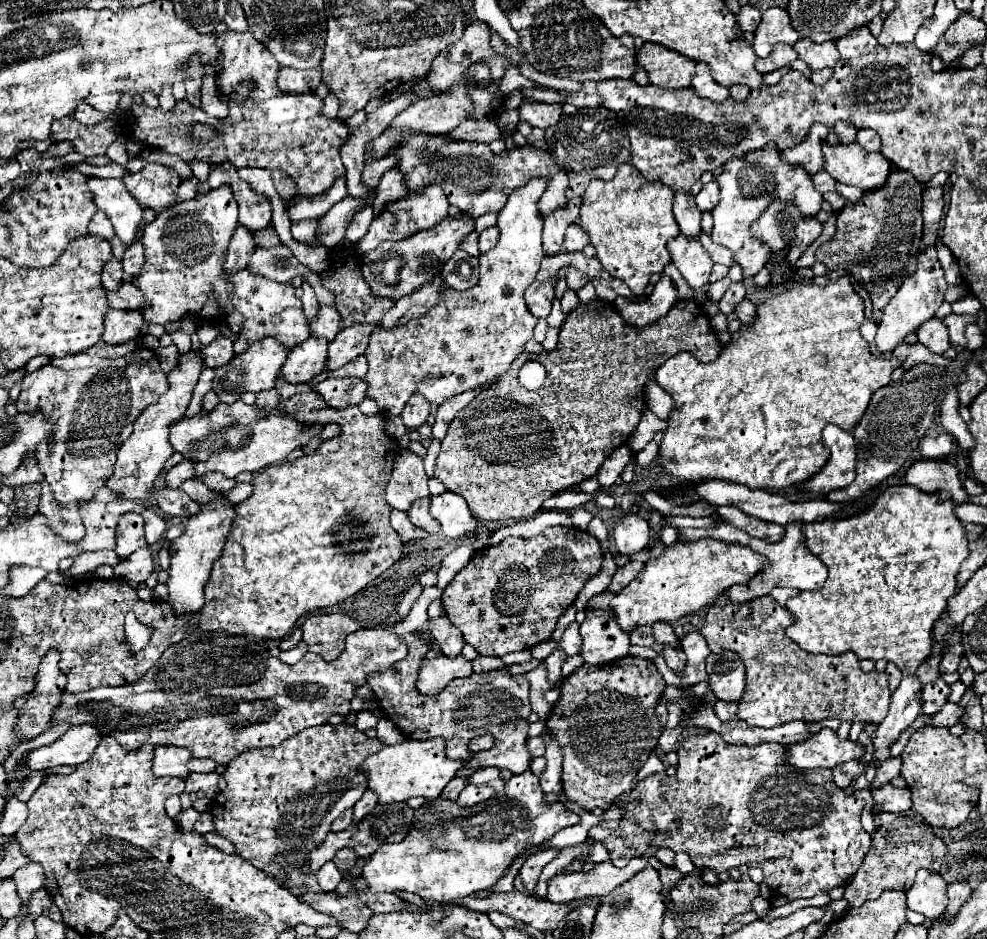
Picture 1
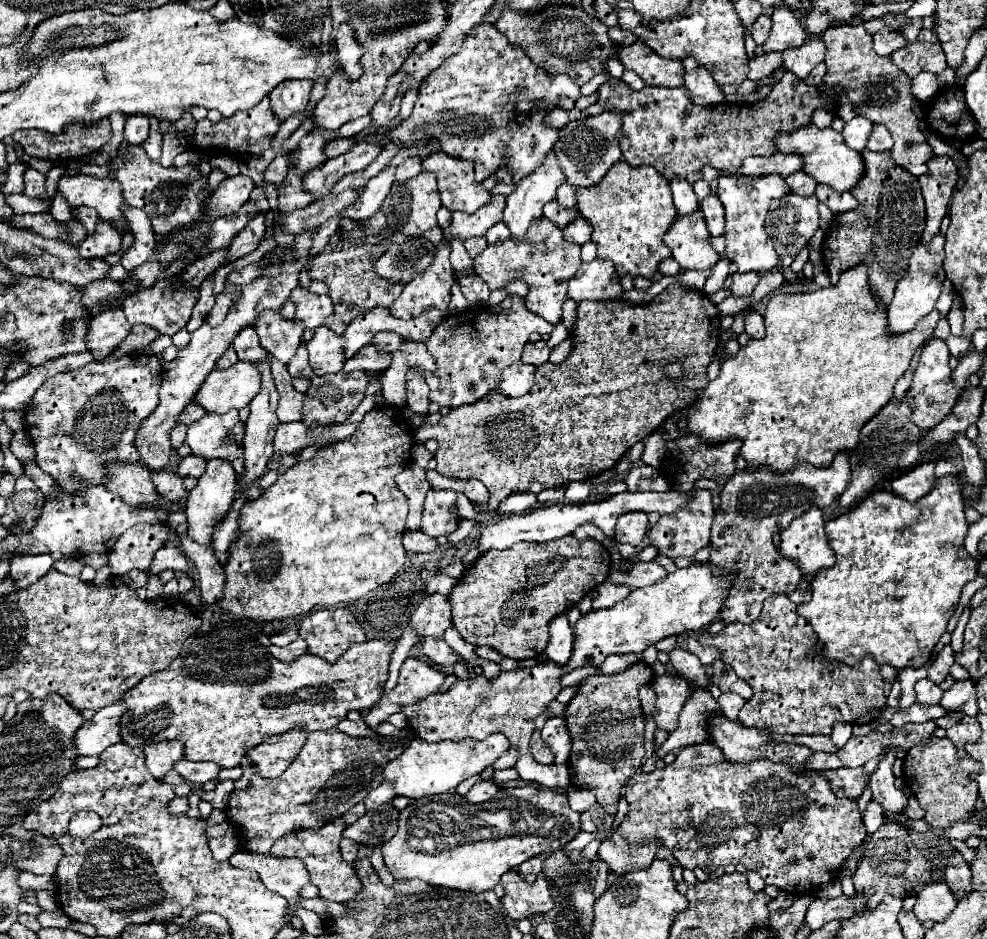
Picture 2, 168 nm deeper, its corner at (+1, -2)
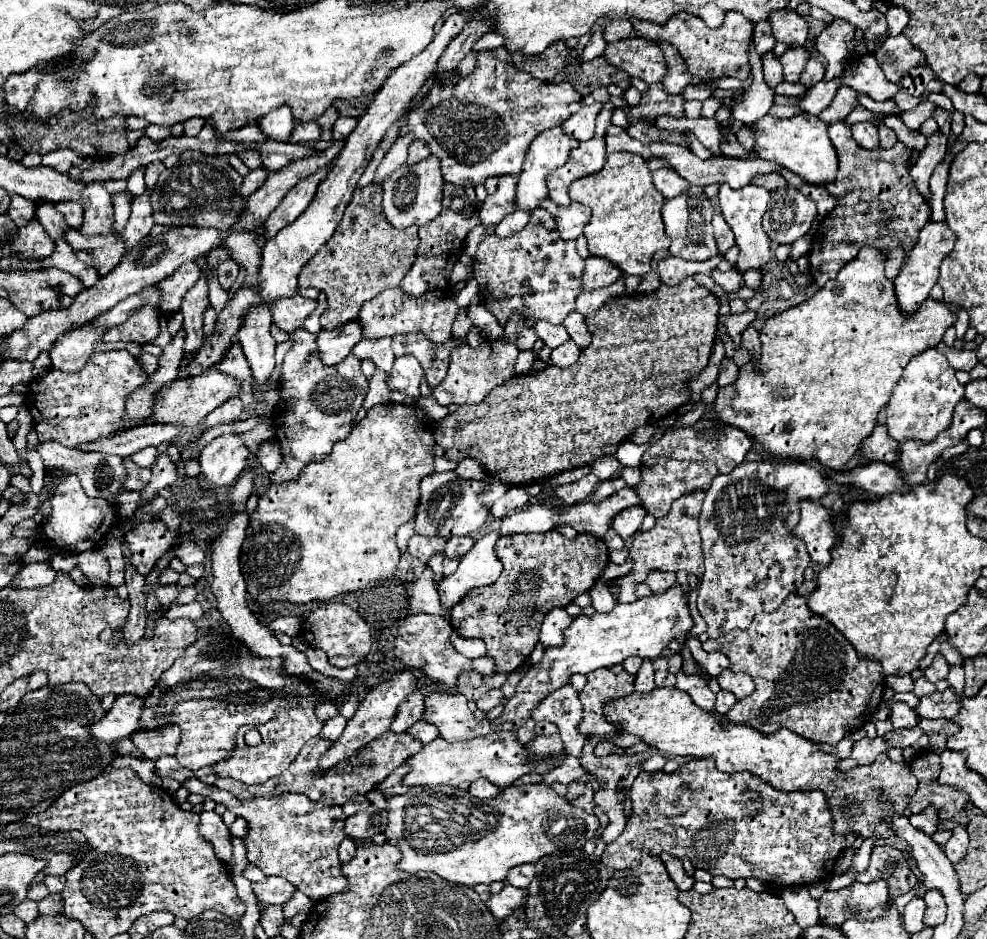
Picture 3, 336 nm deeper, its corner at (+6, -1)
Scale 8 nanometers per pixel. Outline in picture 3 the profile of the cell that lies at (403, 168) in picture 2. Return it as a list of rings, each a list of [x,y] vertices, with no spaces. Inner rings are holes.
[[[415,139],[411,143],[411,147],[409,147],[409,155],[419,155],[419,159],[407,159],[407,163],[419,163],[421,159],[429,157],[431,151],[429,151],[429,147],[427,147],[427,143],[423,139]]]

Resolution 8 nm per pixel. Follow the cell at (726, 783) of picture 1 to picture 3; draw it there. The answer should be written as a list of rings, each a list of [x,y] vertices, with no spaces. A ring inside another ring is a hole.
[[[691,759],[671,775],[663,771],[641,771],[629,789],[629,797],[633,801],[633,813],[625,831],[601,855],[601,861],[611,869],[637,867],[643,851],[653,855],[669,853],[679,859],[689,857],[693,867],[705,869],[711,875],[725,875],[729,879],[753,877],[763,883],[792,887],[829,879],[837,857],[845,849],[845,837],[831,833],[833,817],[821,791],[773,791],[773,787],[765,787],[765,783],[753,779],[747,771],[717,771],[713,759]]]

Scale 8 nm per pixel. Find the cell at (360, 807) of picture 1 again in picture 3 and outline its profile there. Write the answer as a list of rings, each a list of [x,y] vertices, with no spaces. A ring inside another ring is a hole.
[[[401,765],[397,771],[393,771],[393,775],[389,775],[389,779],[385,779],[385,783],[379,783],[377,791],[385,793],[385,795],[403,795],[409,791],[409,787],[403,785],[403,777],[409,773],[409,765]]]

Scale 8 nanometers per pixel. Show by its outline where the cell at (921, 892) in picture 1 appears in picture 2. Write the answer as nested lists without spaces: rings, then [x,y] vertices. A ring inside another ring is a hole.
[[[930,882],[918,892],[914,914],[920,922],[942,922],[954,908],[956,898],[948,892],[948,886],[944,882]]]

